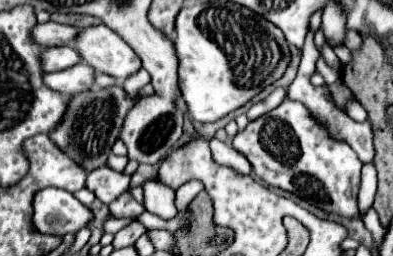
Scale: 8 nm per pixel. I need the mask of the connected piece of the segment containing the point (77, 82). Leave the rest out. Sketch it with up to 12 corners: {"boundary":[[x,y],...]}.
{"boundary":[[85,62],[45,74],[45,84],[61,94],[87,92],[95,70]]}

